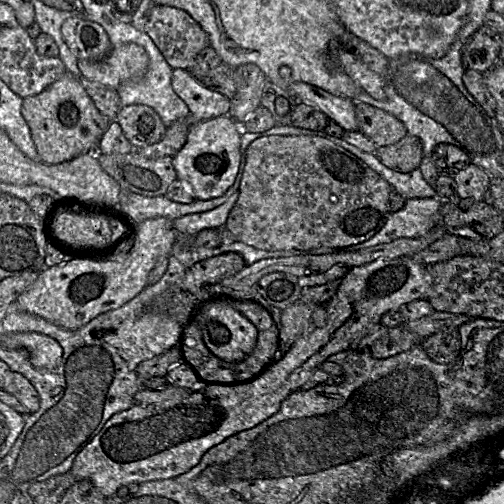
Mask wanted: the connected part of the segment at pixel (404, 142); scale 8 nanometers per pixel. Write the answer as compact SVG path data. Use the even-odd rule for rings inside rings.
M407 134L395 144L378 147L375 155L389 169L408 173L419 169L424 158L423 144L417 136Z

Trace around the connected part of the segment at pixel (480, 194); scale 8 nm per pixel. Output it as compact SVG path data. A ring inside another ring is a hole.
M470 164L463 170L456 173L457 199L475 199L482 201L486 199L486 193L492 182L491 176L482 168Z

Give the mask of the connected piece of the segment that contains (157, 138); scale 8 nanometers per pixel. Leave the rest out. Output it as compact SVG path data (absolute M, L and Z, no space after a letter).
M144 104L121 106L115 120L134 149L160 142L167 130L158 113Z

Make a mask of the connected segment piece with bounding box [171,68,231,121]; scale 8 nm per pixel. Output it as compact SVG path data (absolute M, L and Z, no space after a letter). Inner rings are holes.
M173 69L171 85L175 93L187 104L195 121L228 115L231 100L201 85L186 69Z

